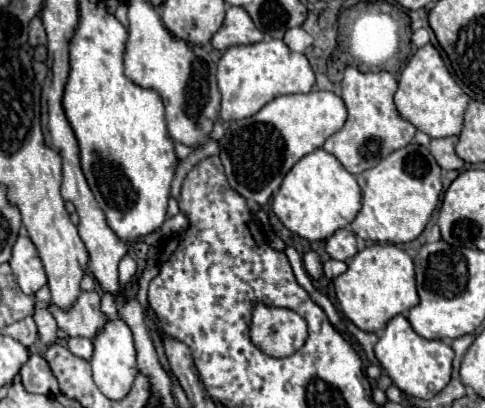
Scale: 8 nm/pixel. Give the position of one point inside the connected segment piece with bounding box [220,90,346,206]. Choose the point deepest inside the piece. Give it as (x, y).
(257, 152)

